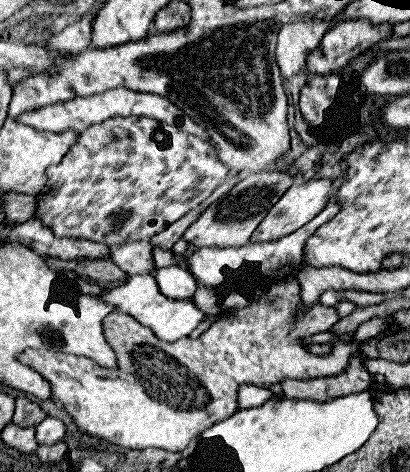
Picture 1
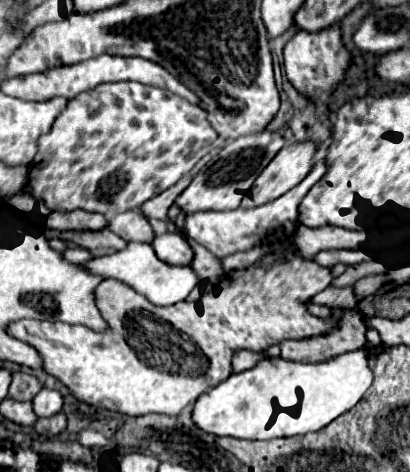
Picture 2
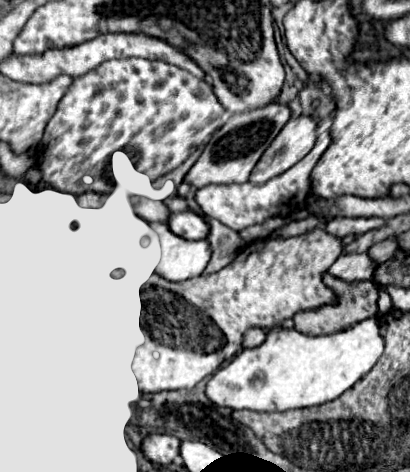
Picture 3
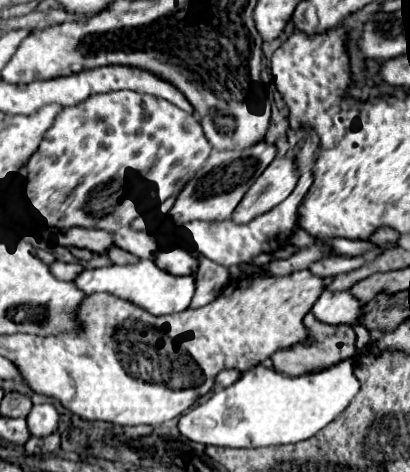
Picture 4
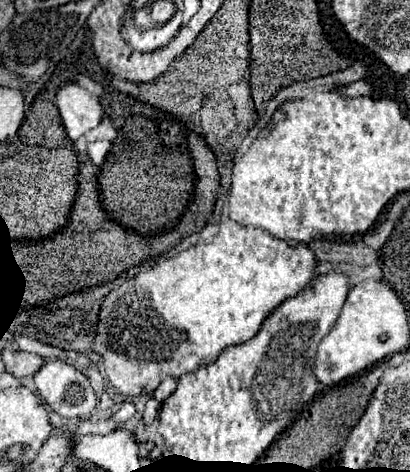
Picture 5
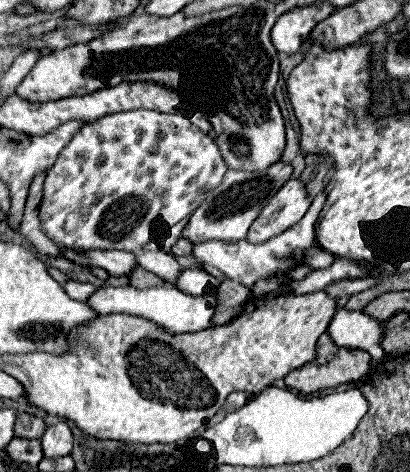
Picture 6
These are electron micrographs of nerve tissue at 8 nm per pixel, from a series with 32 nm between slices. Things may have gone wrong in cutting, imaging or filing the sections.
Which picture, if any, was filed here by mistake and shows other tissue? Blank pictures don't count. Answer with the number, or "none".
5

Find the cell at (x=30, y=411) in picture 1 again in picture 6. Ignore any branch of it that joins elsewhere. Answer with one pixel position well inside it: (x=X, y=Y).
(x=28, y=426)

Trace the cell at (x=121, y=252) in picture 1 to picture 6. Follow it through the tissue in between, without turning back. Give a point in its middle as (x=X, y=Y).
(x=164, y=264)

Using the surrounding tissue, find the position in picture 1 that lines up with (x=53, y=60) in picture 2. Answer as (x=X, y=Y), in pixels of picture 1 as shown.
(x=67, y=91)

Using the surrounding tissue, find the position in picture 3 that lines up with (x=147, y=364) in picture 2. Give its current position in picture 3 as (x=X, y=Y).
(x=163, y=341)

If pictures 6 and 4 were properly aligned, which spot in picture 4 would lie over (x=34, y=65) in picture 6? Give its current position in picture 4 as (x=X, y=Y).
(x=18, y=46)

